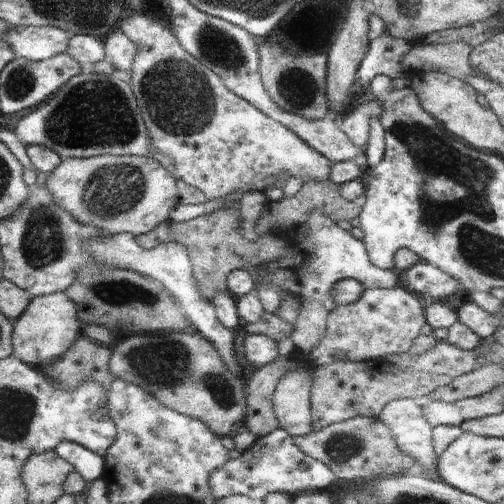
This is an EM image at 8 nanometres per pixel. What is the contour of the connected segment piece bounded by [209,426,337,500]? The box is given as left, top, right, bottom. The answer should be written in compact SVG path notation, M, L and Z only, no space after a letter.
M278 426L270 434L258 437L238 458L230 459L221 469L213 472L209 485L215 499L228 495L246 495L253 500L264 500L268 493L284 493L293 498L313 490L328 490L336 479L335 474L322 461L306 456L294 444L293 436Z

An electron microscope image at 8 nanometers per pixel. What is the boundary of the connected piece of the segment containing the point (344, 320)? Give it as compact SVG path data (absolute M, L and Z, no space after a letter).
M404 284L389 289L367 285L356 302L330 308L326 332L310 358L316 366L328 366L336 361L374 361L386 355L408 353L424 323L425 309L420 298Z

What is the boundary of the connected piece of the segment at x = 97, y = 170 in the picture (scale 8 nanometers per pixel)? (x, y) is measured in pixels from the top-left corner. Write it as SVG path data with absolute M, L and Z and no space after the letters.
M106 153L88 158L65 158L48 174L42 177L44 186L49 190L53 200L66 212L69 212L81 225L98 228L104 233L128 233L145 235L168 219L168 213L179 200L176 177L165 169L156 159L145 156L120 156Z

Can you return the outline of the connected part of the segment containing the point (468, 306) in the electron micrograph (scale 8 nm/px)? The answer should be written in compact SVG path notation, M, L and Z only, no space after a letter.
M470 301L464 302L456 311L457 320L470 328L476 336L479 336L480 340L492 338L494 331L501 323L500 317L494 316Z

